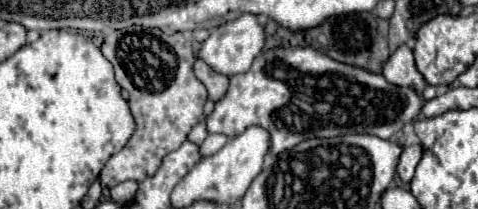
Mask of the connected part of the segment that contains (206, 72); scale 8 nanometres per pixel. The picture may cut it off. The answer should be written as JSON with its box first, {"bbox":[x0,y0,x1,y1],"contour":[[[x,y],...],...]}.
{"bbox":[195,59,229,103],"contour":[[[195,59],[195,75],[197,75],[197,79],[207,87],[209,99],[211,99],[213,103],[217,103],[217,101],[227,93],[229,77],[221,75],[221,73],[215,73],[205,61]]]}

